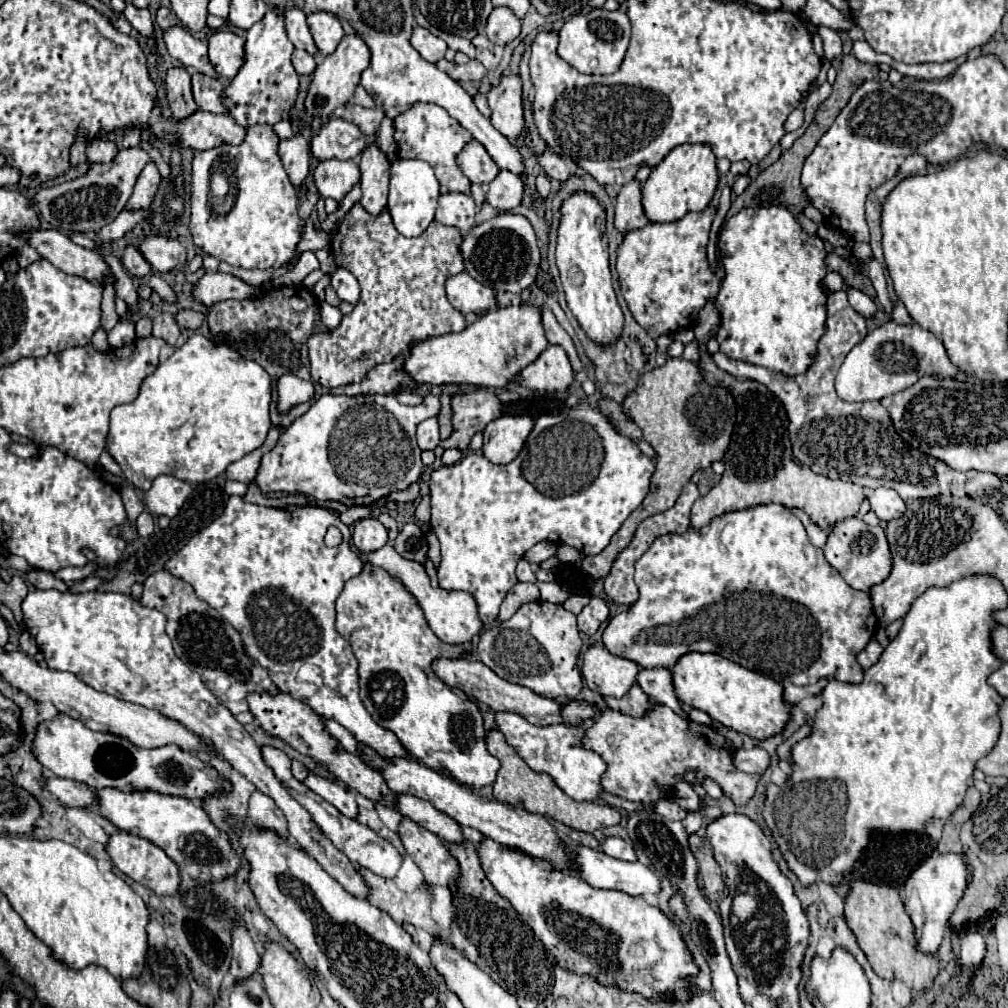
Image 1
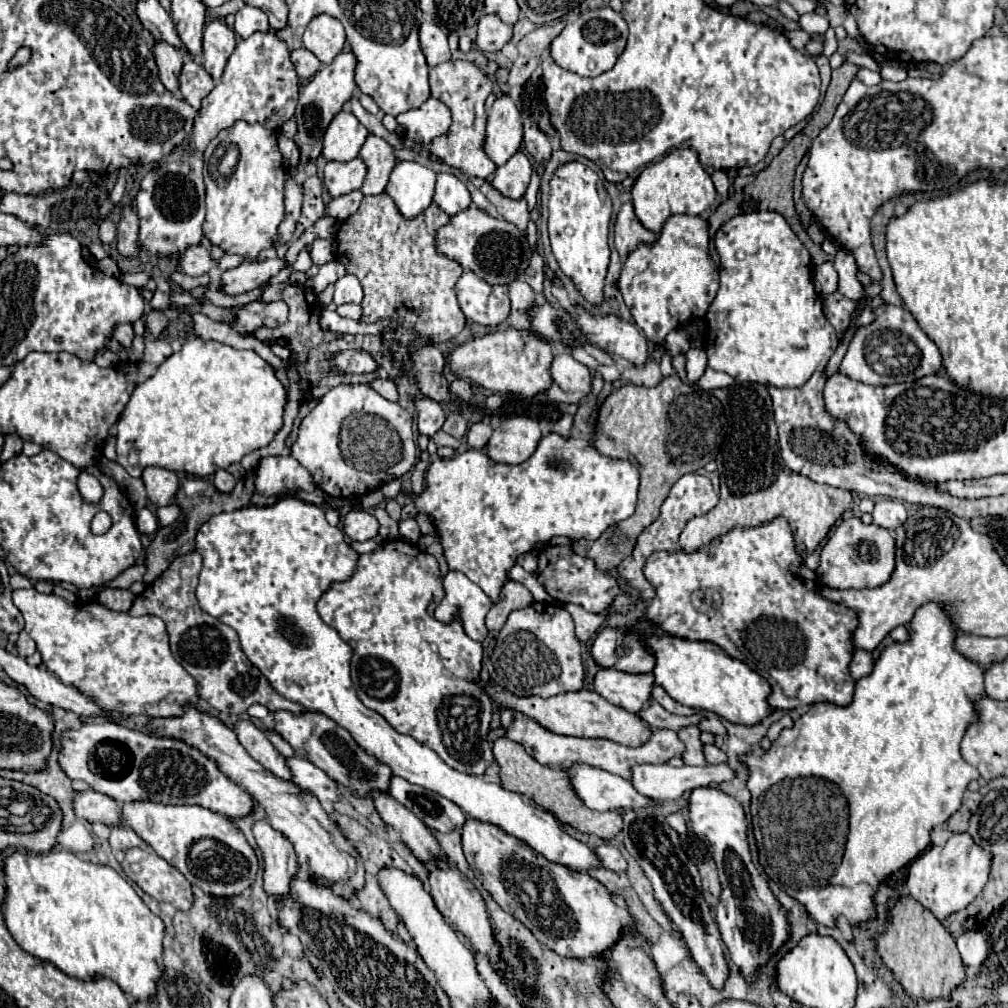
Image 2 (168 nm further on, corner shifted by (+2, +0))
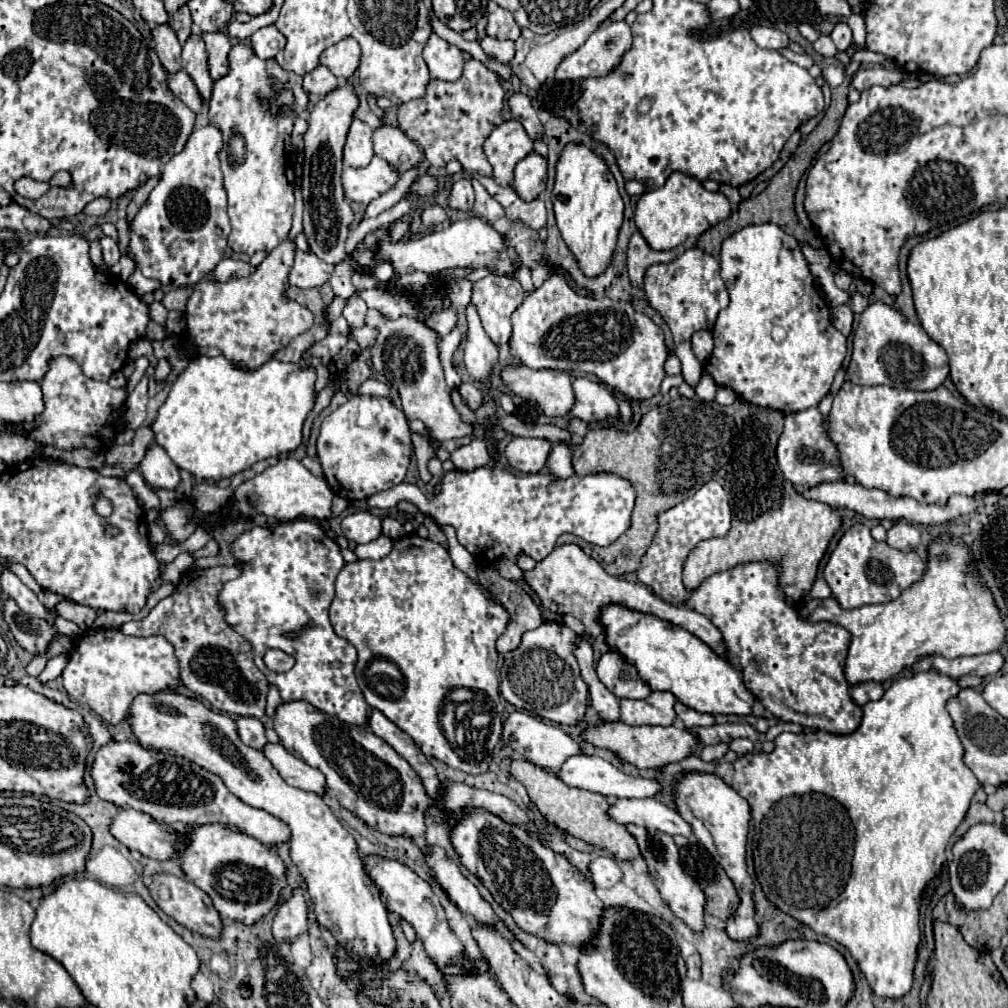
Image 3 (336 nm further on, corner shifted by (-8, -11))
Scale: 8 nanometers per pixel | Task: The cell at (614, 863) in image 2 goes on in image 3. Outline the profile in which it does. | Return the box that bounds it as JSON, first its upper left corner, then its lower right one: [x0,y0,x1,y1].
[587,856,621,890]

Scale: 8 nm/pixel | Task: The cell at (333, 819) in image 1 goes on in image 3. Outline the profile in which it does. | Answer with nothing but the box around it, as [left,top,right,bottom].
[235,716,267,750]

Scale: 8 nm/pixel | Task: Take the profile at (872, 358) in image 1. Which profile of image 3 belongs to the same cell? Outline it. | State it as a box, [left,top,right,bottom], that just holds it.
[847,302,949,390]

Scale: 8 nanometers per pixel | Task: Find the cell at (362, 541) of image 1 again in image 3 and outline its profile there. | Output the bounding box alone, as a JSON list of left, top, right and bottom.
[341,510,381,544]

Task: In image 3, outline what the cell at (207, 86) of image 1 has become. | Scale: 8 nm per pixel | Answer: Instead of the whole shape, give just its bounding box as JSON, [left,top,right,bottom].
[169,70,203,112]

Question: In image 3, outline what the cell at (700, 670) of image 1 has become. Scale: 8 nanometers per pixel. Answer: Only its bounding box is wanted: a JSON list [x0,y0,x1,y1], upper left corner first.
[599,604,755,714]

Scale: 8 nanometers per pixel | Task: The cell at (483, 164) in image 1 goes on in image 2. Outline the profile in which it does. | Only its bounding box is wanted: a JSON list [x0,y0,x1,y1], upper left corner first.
[429,61,495,179]

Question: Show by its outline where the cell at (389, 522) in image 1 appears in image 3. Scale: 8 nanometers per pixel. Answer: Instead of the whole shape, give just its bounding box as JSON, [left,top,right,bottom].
[381,516,403,540]

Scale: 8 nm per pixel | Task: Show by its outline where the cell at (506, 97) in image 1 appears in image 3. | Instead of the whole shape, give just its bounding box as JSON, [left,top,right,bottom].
[485,120,533,186]

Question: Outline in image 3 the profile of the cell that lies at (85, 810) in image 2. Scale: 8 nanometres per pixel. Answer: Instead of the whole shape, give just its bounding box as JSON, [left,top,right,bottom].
[111,808,187,860]

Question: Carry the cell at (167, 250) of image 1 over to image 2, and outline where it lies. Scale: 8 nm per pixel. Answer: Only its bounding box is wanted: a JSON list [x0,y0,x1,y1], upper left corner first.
[175,245,215,275]

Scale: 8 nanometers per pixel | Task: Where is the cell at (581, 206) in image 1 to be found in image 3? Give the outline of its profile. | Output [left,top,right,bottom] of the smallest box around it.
[551,142,623,276]

